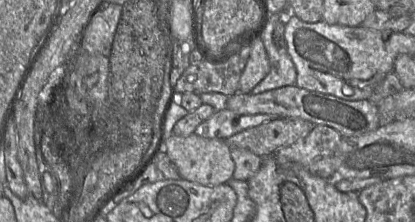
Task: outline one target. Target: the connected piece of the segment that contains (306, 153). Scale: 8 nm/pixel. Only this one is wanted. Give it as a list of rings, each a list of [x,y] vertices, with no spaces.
[[[314,125],[308,135],[278,149],[273,156],[278,162],[298,163],[311,174],[333,181],[335,152],[342,138],[337,130],[329,126]]]

